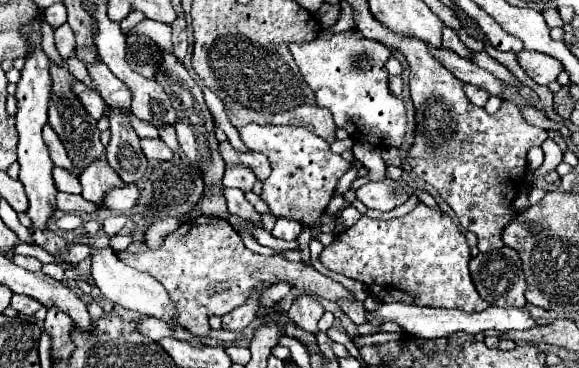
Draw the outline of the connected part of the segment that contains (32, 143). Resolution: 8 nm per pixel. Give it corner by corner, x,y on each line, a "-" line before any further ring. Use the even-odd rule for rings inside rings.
36,19
34,23
30,23
28,27
24,27
24,35
26,39
32,41
32,45
36,47
36,51
32,51
32,55
26,59
26,65
22,69
22,79
18,81
18,89
16,89
16,99
18,99
18,113
16,113
16,131
18,131
18,163
20,163
20,181
26,189
28,195
28,217
32,219
34,227
46,229
46,221
52,215
52,211
56,209
56,185
52,181
52,159
48,155
48,147
42,139
42,127
48,123
48,87
52,85
48,67
50,67
50,59
44,55
44,51
40,49
40,19

